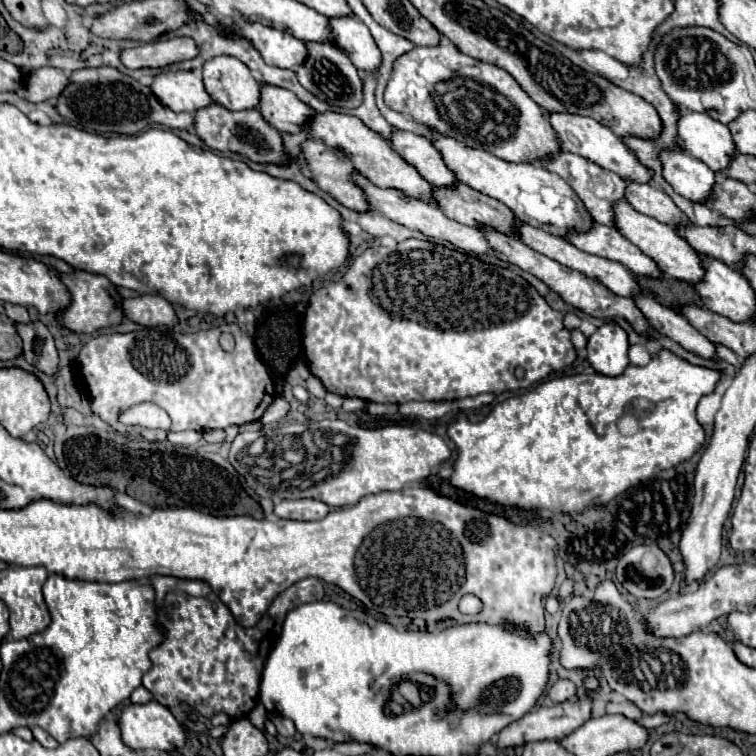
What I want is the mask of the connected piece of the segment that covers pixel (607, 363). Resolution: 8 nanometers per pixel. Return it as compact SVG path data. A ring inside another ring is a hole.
M608 321L588 339L588 361L602 375L620 375L628 367L628 335L626 331Z

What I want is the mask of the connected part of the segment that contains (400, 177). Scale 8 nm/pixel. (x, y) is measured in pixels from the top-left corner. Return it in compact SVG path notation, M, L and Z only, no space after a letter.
M324 111L324 113L314 113L312 119L308 121L308 127L314 139L320 139L328 147L342 151L352 161L352 165L362 175L368 175L368 179L372 179L372 183L376 183L378 187L392 187L416 199L428 199L428 195L424 195L424 187L428 187L428 181L420 179L420 175L416 175L416 171L412 171L412 167L408 167L408 163L404 163L404 159L400 159L400 155L396 155L396 151L392 151L388 143L384 143L384 137L364 127L364 123L360 123L358 117Z

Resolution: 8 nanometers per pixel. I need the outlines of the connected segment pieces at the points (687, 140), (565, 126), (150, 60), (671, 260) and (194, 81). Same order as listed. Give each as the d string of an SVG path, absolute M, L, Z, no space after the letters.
M680 111L676 127L684 149L688 149L694 159L706 163L714 173L728 167L732 155L736 155L728 127L706 113Z
M546 113L552 129L558 135L558 143L562 151L586 157L588 161L618 173L622 179L630 179L636 183L648 183L652 177L652 171L642 167L638 163L638 159L634 157L634 153L622 143L620 137L616 137L608 127L604 127L602 123L590 119L590 117L582 117L582 115L574 115L574 113Z
M176 37L176 39L156 39L152 43L126 49L122 53L122 63L130 69L140 67L164 67L176 61L192 59L196 55L196 45L188 37Z
M616 201L612 205L612 209L614 209L614 219L612 219L614 227L630 243L634 243L644 255L648 255L664 275L674 277L674 279L682 279L688 283L696 283L696 279L700 279L700 275L704 275L704 271L700 271L700 259L696 259L696 251L692 247L688 247L688 243L684 243L684 239L680 239L680 235L676 235L676 229L672 229L666 223L656 221L654 217L638 213L626 201Z
M170 71L160 73L152 79L150 85L152 93L158 97L158 101L172 111L190 111L194 113L200 107L206 107L212 103L208 99L208 93L204 91L204 83L200 77L196 77L190 71Z

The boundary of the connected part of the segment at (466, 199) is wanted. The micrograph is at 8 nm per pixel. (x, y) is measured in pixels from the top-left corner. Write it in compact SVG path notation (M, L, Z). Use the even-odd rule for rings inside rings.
M456 183L452 187L432 187L432 201L442 213L464 225L488 223L496 227L496 231L512 233L516 217L514 213L500 201L464 185Z

